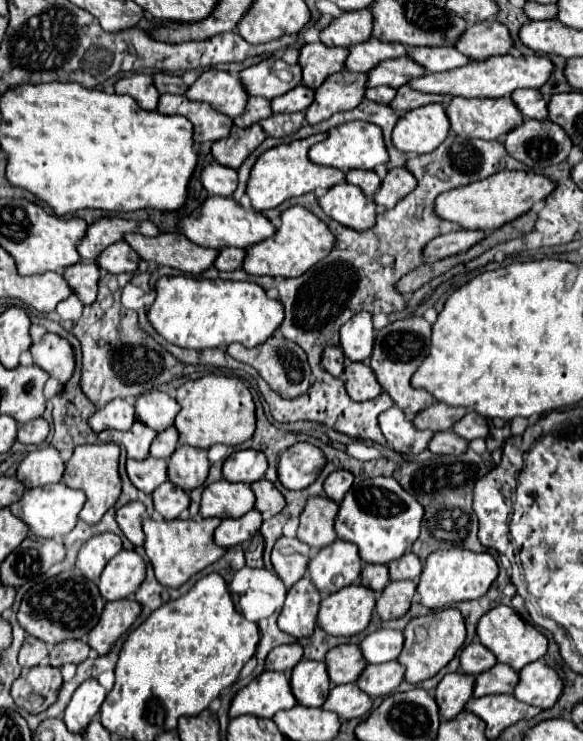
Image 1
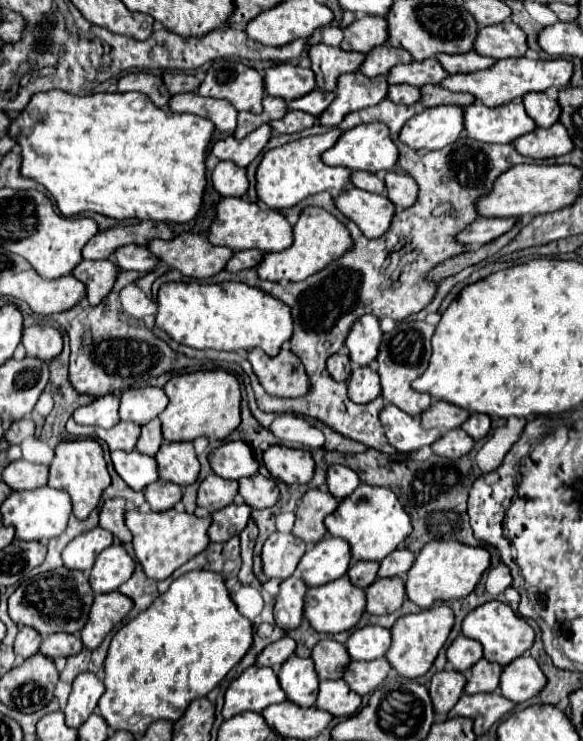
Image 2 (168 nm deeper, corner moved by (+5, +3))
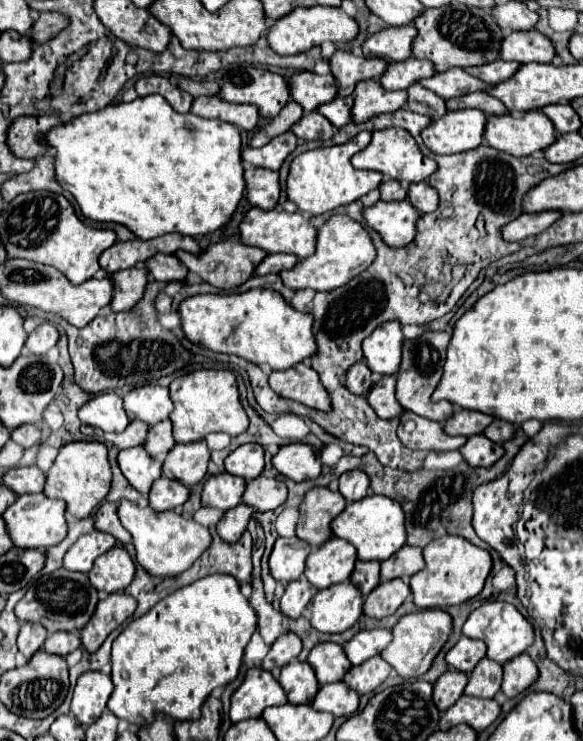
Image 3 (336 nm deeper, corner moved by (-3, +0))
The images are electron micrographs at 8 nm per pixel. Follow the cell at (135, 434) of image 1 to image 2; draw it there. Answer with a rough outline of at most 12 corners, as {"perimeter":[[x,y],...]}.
{"perimeter":[[118,422],[114,428],[96,428],[110,450],[132,452],[140,426]]}

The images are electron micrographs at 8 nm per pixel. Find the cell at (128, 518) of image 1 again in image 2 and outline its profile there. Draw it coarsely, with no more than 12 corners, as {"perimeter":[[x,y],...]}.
{"perimeter":[[106,500],[100,526],[122,542],[132,534],[124,522],[126,500]]}

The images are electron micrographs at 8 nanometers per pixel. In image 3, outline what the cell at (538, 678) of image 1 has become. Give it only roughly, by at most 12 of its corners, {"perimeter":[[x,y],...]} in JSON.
{"perimeter":[[528,653],[504,663],[502,691],[522,695],[538,679]]}

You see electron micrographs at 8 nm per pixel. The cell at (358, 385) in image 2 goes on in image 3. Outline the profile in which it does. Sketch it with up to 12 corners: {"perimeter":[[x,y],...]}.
{"perimeter":[[384,375],[368,393],[382,419],[394,419],[404,407],[394,397],[396,375]]}

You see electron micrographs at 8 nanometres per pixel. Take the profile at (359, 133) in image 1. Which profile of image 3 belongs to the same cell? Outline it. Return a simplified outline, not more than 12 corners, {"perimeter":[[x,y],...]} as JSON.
{"perimeter":[[404,129],[372,133],[356,169],[402,183],[426,181],[436,161]]}

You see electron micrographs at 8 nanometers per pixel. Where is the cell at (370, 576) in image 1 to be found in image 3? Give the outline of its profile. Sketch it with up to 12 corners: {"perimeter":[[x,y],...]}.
{"perimeter":[[358,561],[350,583],[366,597],[380,583],[380,563]]}

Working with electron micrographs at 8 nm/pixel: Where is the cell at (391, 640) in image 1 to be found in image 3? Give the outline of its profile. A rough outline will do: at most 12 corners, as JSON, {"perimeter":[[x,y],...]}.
{"perimeter":[[388,629],[356,633],[344,651],[360,665],[390,643]]}

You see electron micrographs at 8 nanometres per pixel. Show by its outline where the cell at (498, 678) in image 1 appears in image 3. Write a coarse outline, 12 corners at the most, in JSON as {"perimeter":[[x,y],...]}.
{"perimeter":[[484,657],[468,675],[466,695],[494,697],[502,665]]}

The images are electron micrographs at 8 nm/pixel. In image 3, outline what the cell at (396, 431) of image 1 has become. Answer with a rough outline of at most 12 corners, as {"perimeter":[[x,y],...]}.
{"perimeter":[[412,411],[400,417],[404,447],[454,451],[466,437],[450,437],[440,423]]}

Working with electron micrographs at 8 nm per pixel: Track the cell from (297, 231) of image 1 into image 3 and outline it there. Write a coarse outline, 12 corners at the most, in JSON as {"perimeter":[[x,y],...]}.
{"perimeter":[[348,215],[318,229],[316,253],[282,271],[286,287],[332,291],[376,259]]}

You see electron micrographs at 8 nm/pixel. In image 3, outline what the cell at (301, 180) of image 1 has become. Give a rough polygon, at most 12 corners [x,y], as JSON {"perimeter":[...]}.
{"perimeter":[[362,131],[344,145],[300,153],[288,199],[302,215],[334,211],[382,183],[350,163],[368,147]]}

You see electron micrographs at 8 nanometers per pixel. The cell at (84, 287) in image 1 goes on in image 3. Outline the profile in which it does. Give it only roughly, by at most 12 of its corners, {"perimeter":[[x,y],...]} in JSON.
{"perimeter":[[148,269],[110,275],[116,283],[112,311],[130,311],[144,295]]}

